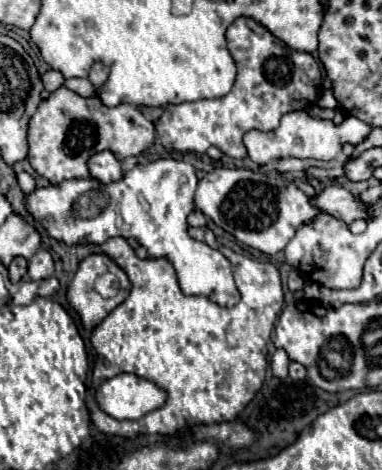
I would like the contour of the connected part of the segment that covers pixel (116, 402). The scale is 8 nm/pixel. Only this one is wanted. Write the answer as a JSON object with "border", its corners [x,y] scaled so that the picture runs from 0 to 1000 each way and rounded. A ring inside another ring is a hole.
{"border":[[[317,794],[280,806],[254,828],[259,866],[296,891],[364,891],[395,870],[411,870],[432,853],[432,836],[348,794]]]}

